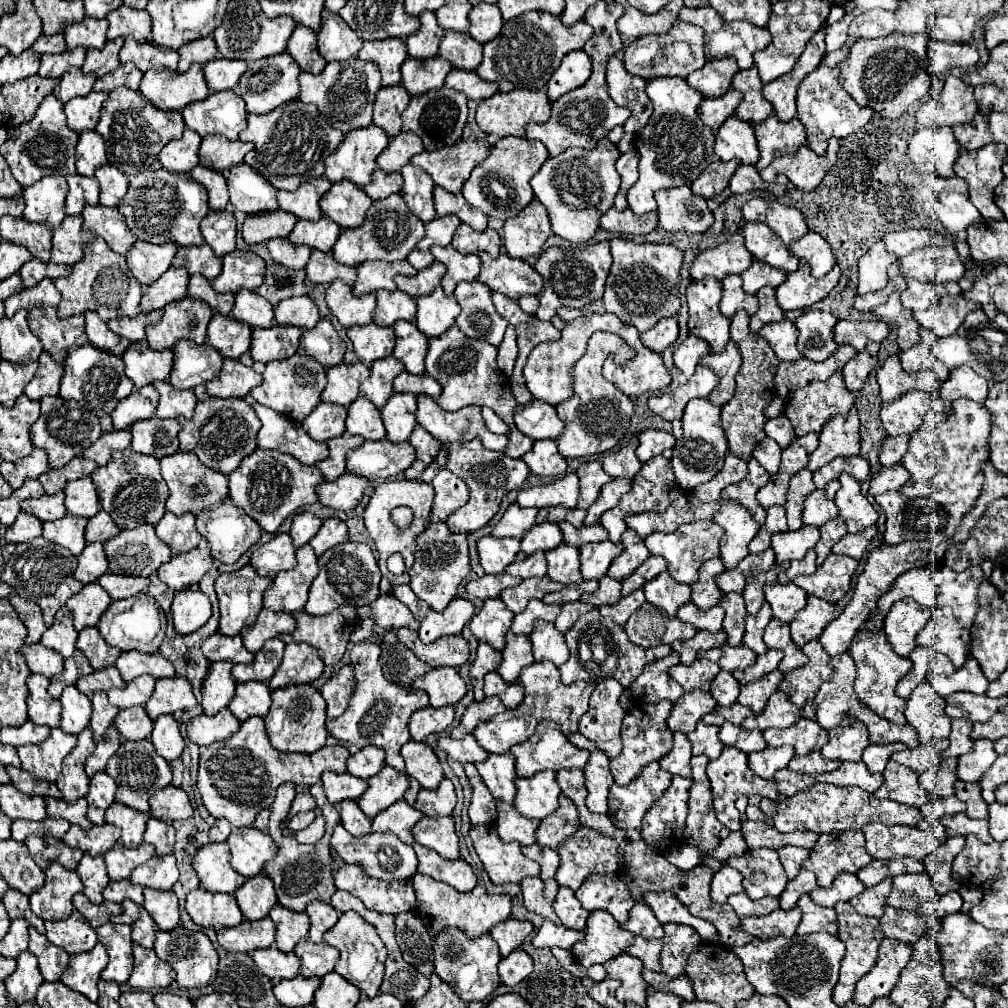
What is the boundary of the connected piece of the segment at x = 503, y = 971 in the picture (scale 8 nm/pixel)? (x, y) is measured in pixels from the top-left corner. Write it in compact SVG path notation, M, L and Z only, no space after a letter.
M522 949L512 951L508 957L504 957L500 961L500 967L498 967L498 973L500 973L500 979L504 985L520 983L522 979L526 979L530 975L530 971L532 971L532 959Z

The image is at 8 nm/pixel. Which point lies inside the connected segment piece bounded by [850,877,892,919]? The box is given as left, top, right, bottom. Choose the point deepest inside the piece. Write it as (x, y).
(871, 903)

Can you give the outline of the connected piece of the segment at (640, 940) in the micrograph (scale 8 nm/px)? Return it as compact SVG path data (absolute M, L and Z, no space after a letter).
M636 937L634 945L626 947L626 953L632 957L638 957L644 963L644 967L650 971L662 971L660 951L662 951L662 941L644 939L644 937Z

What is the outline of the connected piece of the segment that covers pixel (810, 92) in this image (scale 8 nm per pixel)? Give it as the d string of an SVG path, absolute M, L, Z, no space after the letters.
M844 45L838 51L830 53L820 65L818 69L814 69L798 87L798 97L796 97L796 105L798 105L798 119L802 121L802 125L806 127L806 135L808 135L808 147L816 153L816 155L826 155L826 147L828 147L828 139L838 137L844 139L848 135L858 133L866 123L870 123L874 111L870 107L858 107L856 101L840 87L838 77L840 71L834 71L836 63L842 63L850 52L850 47Z

